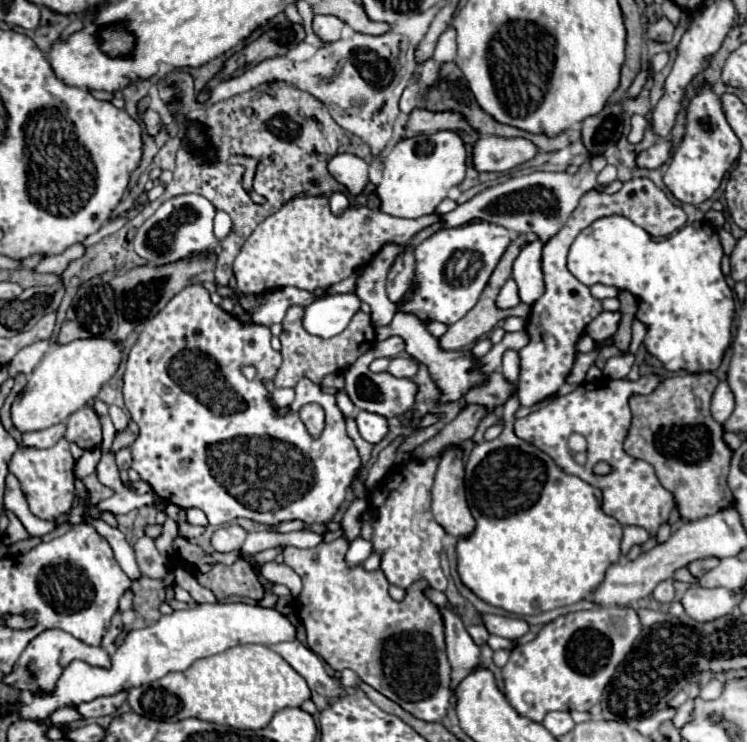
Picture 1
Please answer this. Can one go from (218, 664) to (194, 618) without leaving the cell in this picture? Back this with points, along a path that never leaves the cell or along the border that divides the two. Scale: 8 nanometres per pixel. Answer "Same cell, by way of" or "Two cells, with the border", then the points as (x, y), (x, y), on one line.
Two cells, with the border (177, 671), (186, 671), (200, 658), (221, 654), (228, 650), (228, 648), (233, 648), (237, 645), (252, 644)

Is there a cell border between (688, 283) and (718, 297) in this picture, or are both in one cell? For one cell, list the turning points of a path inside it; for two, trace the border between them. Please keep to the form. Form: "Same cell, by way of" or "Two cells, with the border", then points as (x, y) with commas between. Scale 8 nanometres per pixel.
Same cell, by way of (704, 290)

